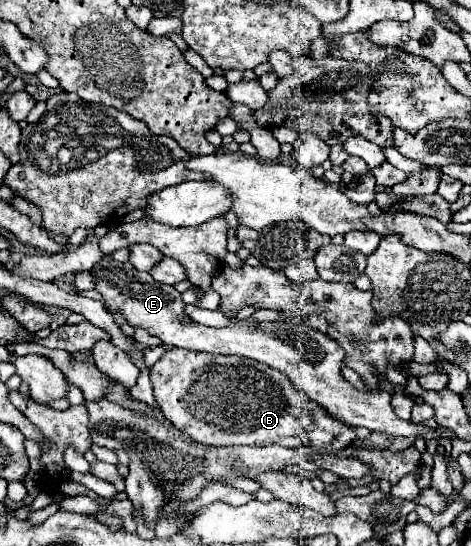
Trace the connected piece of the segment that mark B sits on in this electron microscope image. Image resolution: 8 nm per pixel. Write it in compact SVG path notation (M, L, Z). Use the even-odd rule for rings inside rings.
M171 348L149 372L161 412L183 434L207 446L279 444L289 448L289 440L297 438L299 446L337 452L355 440L355 432L349 426L331 418L319 404L311 402L301 390L295 390L283 372L249 358Z

